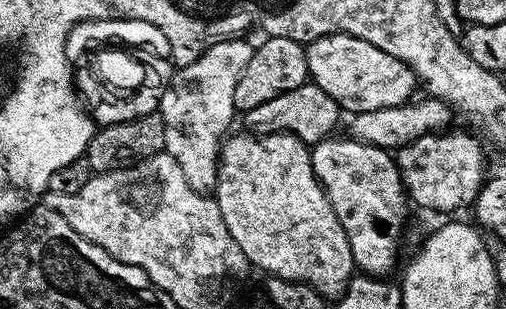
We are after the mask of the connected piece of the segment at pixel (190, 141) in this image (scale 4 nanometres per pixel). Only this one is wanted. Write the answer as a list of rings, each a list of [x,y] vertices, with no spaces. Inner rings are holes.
[[[223,39],[204,50],[200,59],[175,68],[161,90],[162,102],[156,105],[164,119],[164,151],[180,163],[184,179],[198,193],[209,194],[218,184],[218,153],[236,118],[236,83],[255,51],[253,44],[230,40]]]

